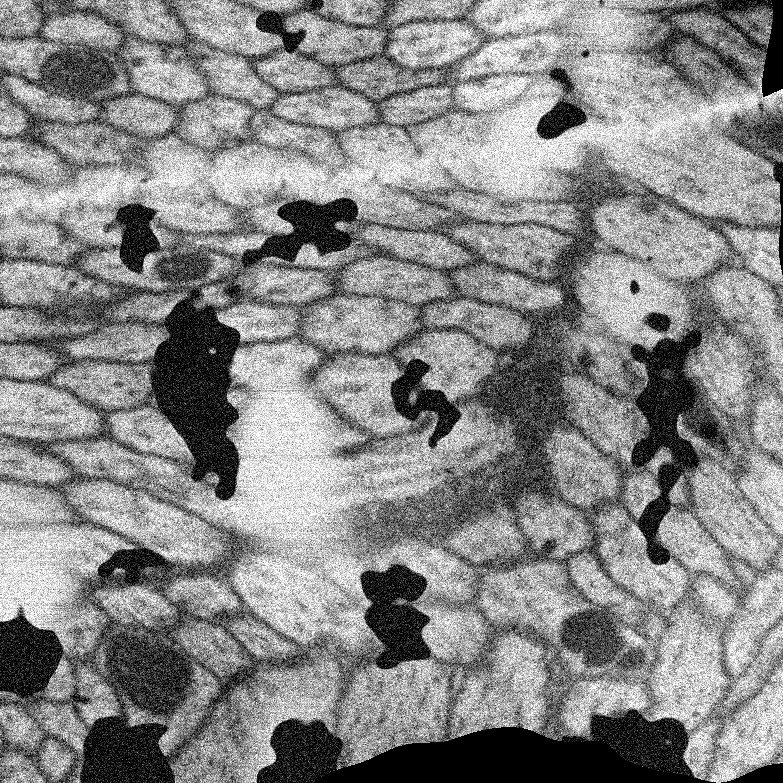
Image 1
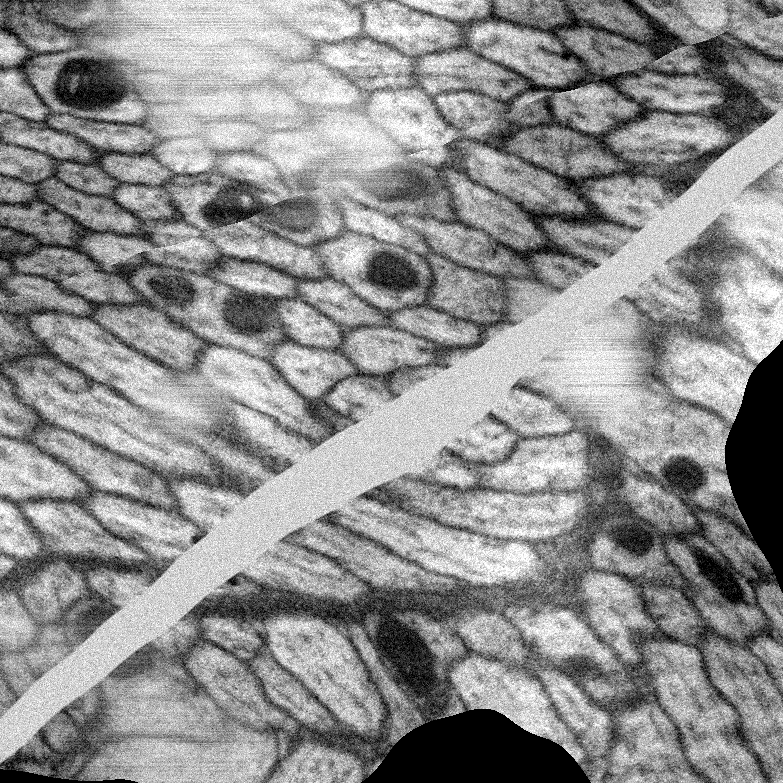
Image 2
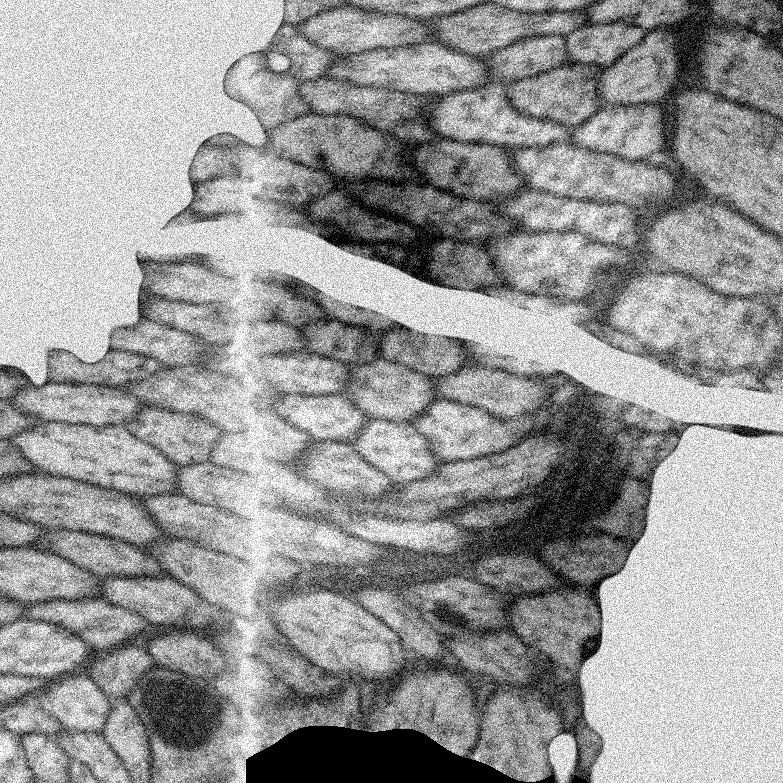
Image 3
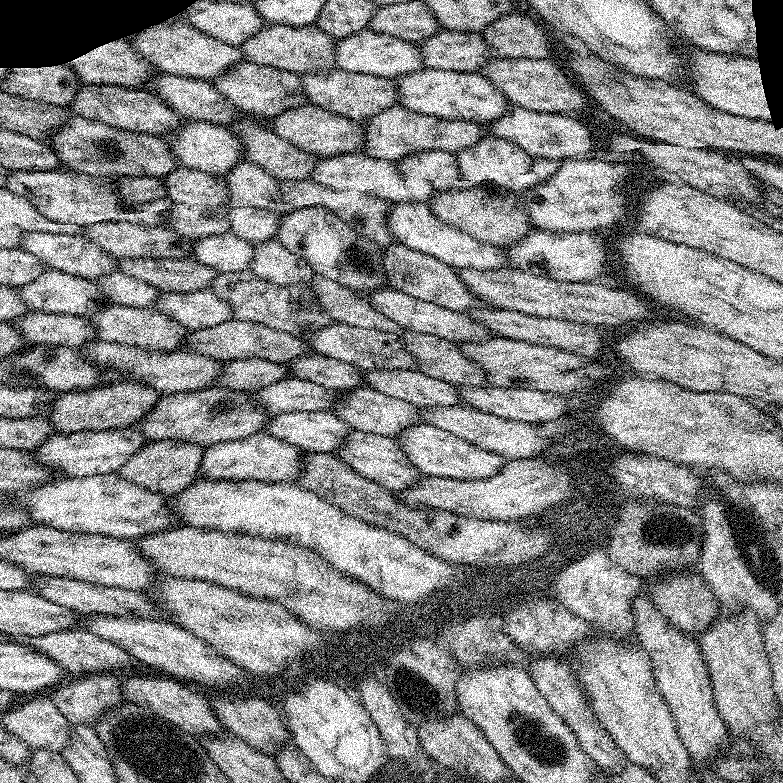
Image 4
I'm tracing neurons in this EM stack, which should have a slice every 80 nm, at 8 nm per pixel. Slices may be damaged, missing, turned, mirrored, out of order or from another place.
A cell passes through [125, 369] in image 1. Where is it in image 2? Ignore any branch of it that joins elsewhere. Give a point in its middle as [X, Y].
[146, 329]

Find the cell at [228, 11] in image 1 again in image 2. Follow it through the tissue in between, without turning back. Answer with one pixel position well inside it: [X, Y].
[311, 13]

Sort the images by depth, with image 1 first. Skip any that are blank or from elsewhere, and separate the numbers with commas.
1, 3, 4, 2

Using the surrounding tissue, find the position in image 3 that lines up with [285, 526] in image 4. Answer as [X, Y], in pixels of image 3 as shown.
[311, 508]

